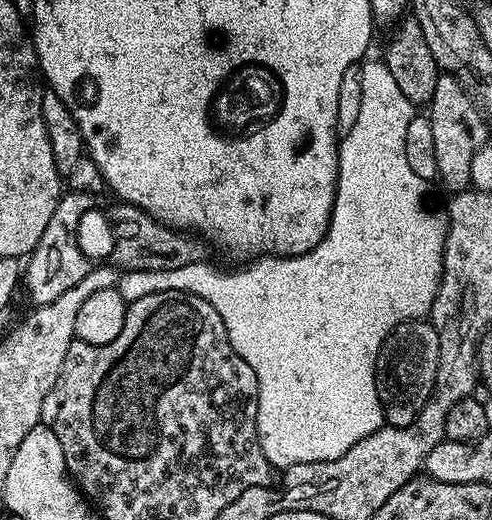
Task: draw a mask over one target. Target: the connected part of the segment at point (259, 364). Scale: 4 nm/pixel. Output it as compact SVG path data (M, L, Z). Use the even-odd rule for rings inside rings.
M385 60L366 61L361 63L358 69L361 106L360 115L352 129L341 138L338 147L338 182L334 192L334 206L330 212L330 226L320 239L320 243L312 251L295 257L275 257L267 255L251 260L243 269L235 273L229 273L226 269L217 269L206 261L188 263L188 267L176 267L172 271L126 271L119 276L117 283L118 293L125 301L132 302L136 299L144 299L144 295L163 293L164 291L180 291L181 293L195 293L200 299L212 303L216 311L220 311L220 319L224 319L224 327L228 331L228 339L232 347L252 367L252 371L258 380L258 438L260 447L268 459L268 463L275 470L284 471L290 465L300 463L316 463L317 461L331 461L340 459L344 451L356 447L360 439L372 435L377 429L383 428L382 401L378 397L378 388L374 378L374 364L378 354L382 351L382 345L386 342L386 336L400 323L416 321L425 318L429 314L434 300L438 294L438 284L442 278L442 252L446 242L446 227L448 217L430 202L430 188L427 182L412 171L408 164L408 155L404 155L404 135L408 132L408 123L416 116L416 107L408 99L404 99L404 91L392 79L392 71L388 71Z

